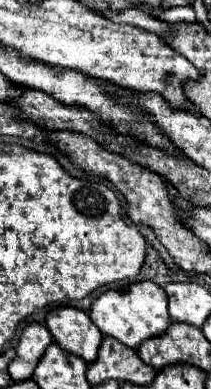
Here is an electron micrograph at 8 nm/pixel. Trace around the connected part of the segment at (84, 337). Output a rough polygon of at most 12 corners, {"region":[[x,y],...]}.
{"region":[[61,305],[45,323],[63,351],[97,359],[103,335],[87,313]]}

